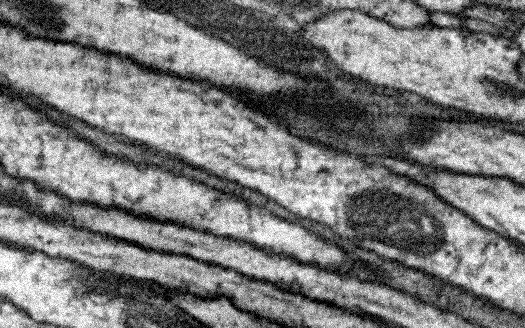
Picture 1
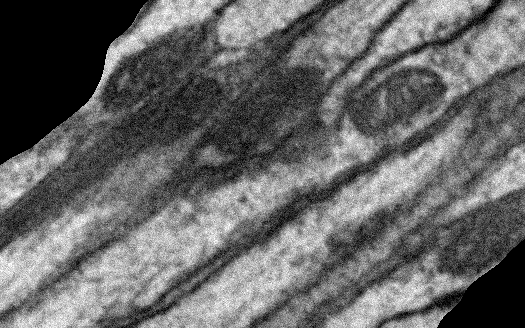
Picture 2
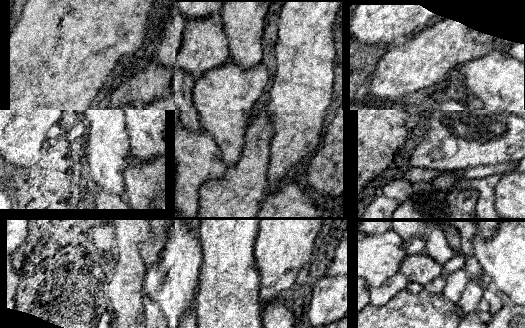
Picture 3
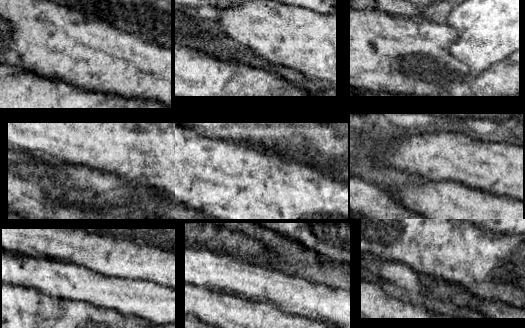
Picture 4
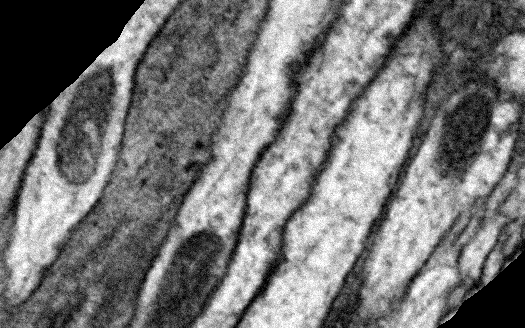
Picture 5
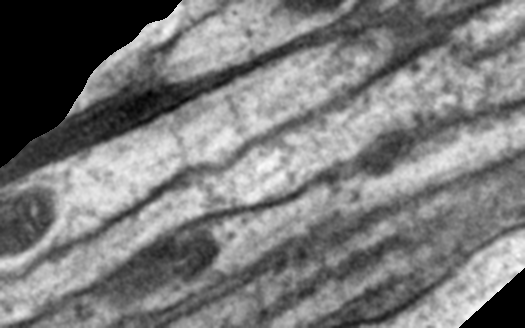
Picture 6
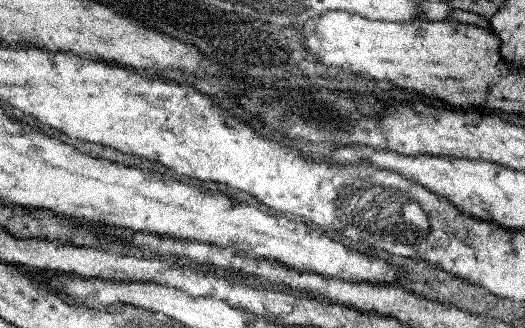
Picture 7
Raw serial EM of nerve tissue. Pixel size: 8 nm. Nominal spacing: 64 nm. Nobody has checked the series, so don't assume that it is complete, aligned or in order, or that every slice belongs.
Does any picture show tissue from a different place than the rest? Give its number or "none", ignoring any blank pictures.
3

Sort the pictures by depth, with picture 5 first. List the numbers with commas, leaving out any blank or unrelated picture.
5, 6, 4, 1, 7, 2

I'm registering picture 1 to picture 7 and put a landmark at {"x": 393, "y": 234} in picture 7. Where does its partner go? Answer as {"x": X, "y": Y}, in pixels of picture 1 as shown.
{"x": 407, "y": 244}

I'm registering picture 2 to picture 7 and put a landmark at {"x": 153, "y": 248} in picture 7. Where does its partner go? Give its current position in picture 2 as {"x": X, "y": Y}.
{"x": 288, "y": 309}

